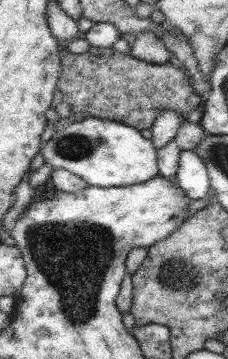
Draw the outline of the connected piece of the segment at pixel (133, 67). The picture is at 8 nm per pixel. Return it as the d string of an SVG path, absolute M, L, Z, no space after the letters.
M61 49L61 76L57 82L57 90L62 94L62 101L69 104L70 114L73 119L91 116L100 119L109 119L136 127L138 131L150 129L152 122L163 110L173 110L185 117L193 108L200 106L202 96L198 95L189 86L185 74L167 63L146 63L118 52L111 55L93 55L91 53L72 54Z

